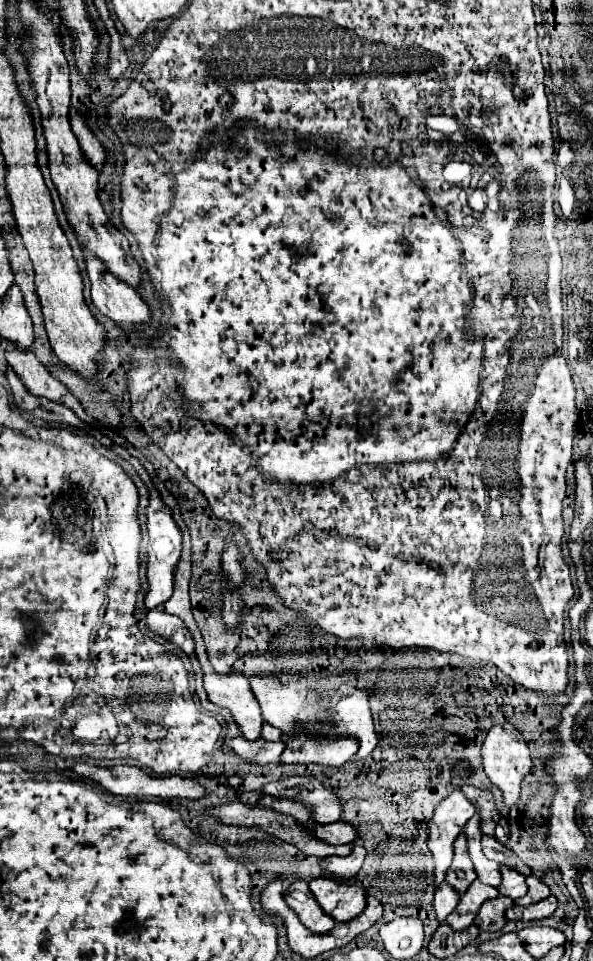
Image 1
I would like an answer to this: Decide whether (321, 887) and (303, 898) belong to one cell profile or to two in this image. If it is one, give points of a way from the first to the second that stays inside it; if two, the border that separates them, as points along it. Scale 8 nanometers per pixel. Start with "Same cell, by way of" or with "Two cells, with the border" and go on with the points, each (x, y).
Two cells, with the border (309, 883), (314, 898), (323, 908), (323, 913), (331, 916), (335, 923)

